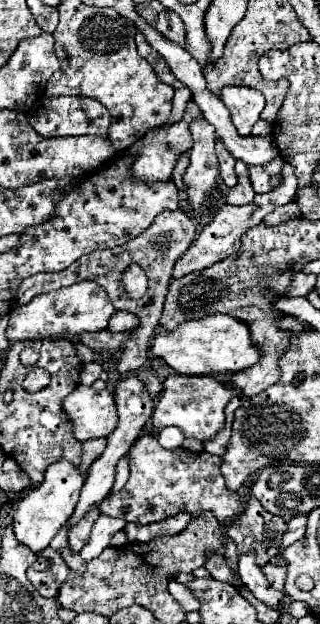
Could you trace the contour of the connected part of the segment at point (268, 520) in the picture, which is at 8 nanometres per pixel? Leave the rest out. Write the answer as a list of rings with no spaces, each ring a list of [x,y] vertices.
[[[249,498],[243,514],[227,526],[227,536],[237,544],[237,552],[253,550],[257,554],[257,564],[265,566],[281,550],[281,534],[285,534],[285,520],[263,510],[257,498]]]

